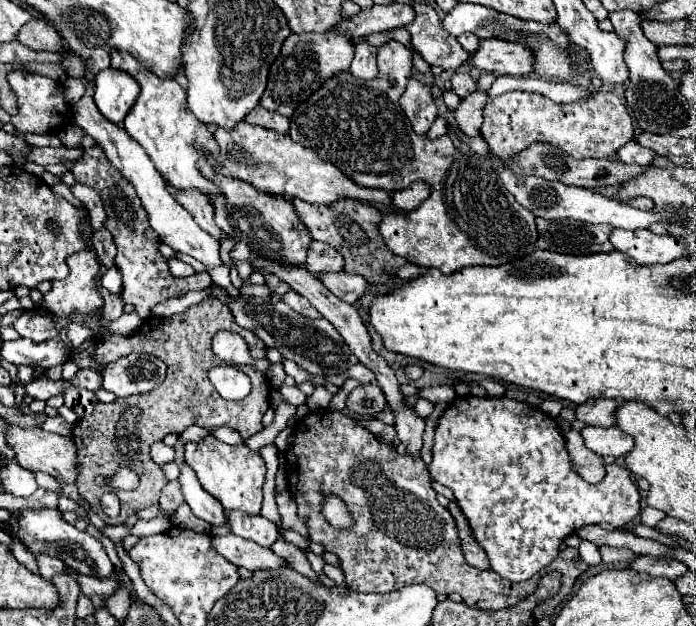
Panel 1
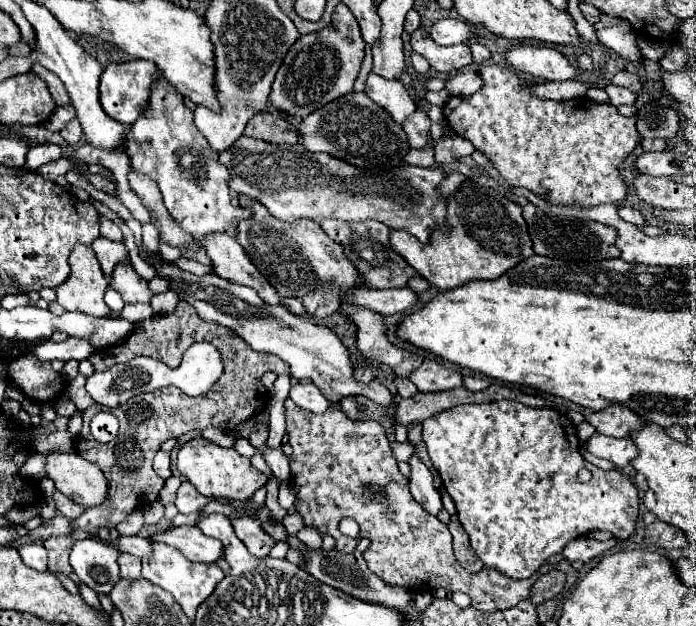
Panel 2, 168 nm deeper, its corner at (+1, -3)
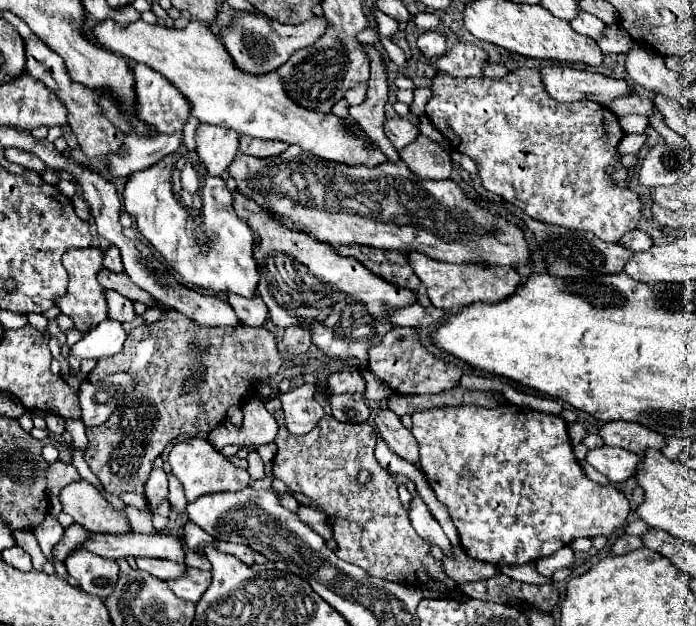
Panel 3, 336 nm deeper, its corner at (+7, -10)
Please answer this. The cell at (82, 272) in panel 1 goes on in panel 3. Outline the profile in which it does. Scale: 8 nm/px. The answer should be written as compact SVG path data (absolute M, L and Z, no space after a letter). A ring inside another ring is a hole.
M78 248L78 250L68 250L62 256L62 264L68 272L68 292L66 296L62 296L58 300L58 308L62 310L62 314L70 316L76 324L76 330L80 330L82 334L92 330L94 326L98 326L102 320L106 320L106 290L98 284L96 276L102 268L102 260L104 260L104 250L102 248Z

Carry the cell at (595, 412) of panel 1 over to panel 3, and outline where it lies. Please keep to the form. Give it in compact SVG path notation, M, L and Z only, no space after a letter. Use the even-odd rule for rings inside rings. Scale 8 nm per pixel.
M610 422L598 432L606 446L618 446L634 454L644 454L648 448L662 450L666 446L666 438L646 426L632 422Z

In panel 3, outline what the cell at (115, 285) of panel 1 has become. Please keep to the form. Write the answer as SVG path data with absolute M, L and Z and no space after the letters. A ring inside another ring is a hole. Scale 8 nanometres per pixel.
M106 318L96 328L92 328L84 338L72 346L70 354L78 358L108 358L122 352L126 342L126 332L120 322Z

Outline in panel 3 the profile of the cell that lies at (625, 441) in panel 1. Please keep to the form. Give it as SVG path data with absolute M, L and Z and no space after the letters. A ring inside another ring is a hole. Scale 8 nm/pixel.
M602 446L602 448L588 450L586 462L592 464L610 482L626 482L630 476L636 474L638 466L642 464L642 456L632 454L624 448Z

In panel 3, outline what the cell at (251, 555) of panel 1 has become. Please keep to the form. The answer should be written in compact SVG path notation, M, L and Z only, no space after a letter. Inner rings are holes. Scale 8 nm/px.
M170 532L156 536L146 534L92 534L80 548L90 550L102 558L166 558L174 562L184 562L182 540Z

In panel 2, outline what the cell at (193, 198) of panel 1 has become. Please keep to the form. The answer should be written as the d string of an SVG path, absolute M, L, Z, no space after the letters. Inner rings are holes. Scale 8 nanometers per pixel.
M212 233L206 239L204 245L214 271L218 275L222 275L228 281L234 281L238 285L248 285L252 289L258 291L258 295L268 301L270 305L280 303L278 291L266 281L266 277L252 265L252 261L248 259L248 255L244 253L244 249L240 247L240 243L236 239L232 239L226 233Z

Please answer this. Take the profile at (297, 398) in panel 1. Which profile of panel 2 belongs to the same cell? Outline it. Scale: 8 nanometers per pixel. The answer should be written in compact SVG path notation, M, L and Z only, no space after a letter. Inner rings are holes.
M302 383L292 385L292 389L290 389L290 399L292 399L298 407L302 407L302 409L306 409L306 411L312 411L312 413L320 413L320 411L326 411L326 409L328 409L326 397L324 397L324 395L320 393L320 389L314 387L312 383L308 383L308 385L302 385Z

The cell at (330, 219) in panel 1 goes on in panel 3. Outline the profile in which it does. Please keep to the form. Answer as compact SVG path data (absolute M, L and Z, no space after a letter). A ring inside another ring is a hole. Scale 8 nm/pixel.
M338 246L336 250L340 256L352 256L360 260L376 276L384 278L390 284L408 288L412 292L418 290L418 276L414 274L412 266L408 264L408 256L396 250L372 250L364 246Z

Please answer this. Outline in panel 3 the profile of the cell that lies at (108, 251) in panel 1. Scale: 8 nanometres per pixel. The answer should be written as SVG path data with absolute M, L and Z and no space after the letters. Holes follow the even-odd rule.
M102 268L100 274L98 274L98 282L100 282L106 290L114 290L114 292L126 296L126 298L132 300L132 302L142 302L142 304L146 304L148 308L156 304L156 300L154 300L148 292L140 290L134 282L130 282L128 274L112 274L110 270L104 270L104 268Z

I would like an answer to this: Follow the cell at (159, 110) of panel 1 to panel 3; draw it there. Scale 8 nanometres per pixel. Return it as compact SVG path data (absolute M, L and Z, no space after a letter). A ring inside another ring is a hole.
M176 154L160 160L148 170L128 178L124 188L124 210L136 220L136 230L164 256L188 286L212 290L214 294L256 296L258 268L252 256L256 234L232 208L232 194L222 178L202 174L200 208L182 206L172 192L172 170Z

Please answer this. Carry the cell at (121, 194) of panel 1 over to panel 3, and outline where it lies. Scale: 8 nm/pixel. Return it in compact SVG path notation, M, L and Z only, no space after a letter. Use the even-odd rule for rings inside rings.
M112 290L106 292L106 302L108 302L108 318L118 320L118 322L132 322L136 318L134 314L134 304L128 302L122 294L116 294Z

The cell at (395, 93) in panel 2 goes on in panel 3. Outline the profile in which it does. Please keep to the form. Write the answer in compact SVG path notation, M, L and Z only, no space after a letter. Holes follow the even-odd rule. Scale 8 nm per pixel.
M394 116L394 118L386 120L386 136L392 140L394 148L400 152L402 148L406 148L410 142L416 140L418 128L414 124L410 124L408 120Z

